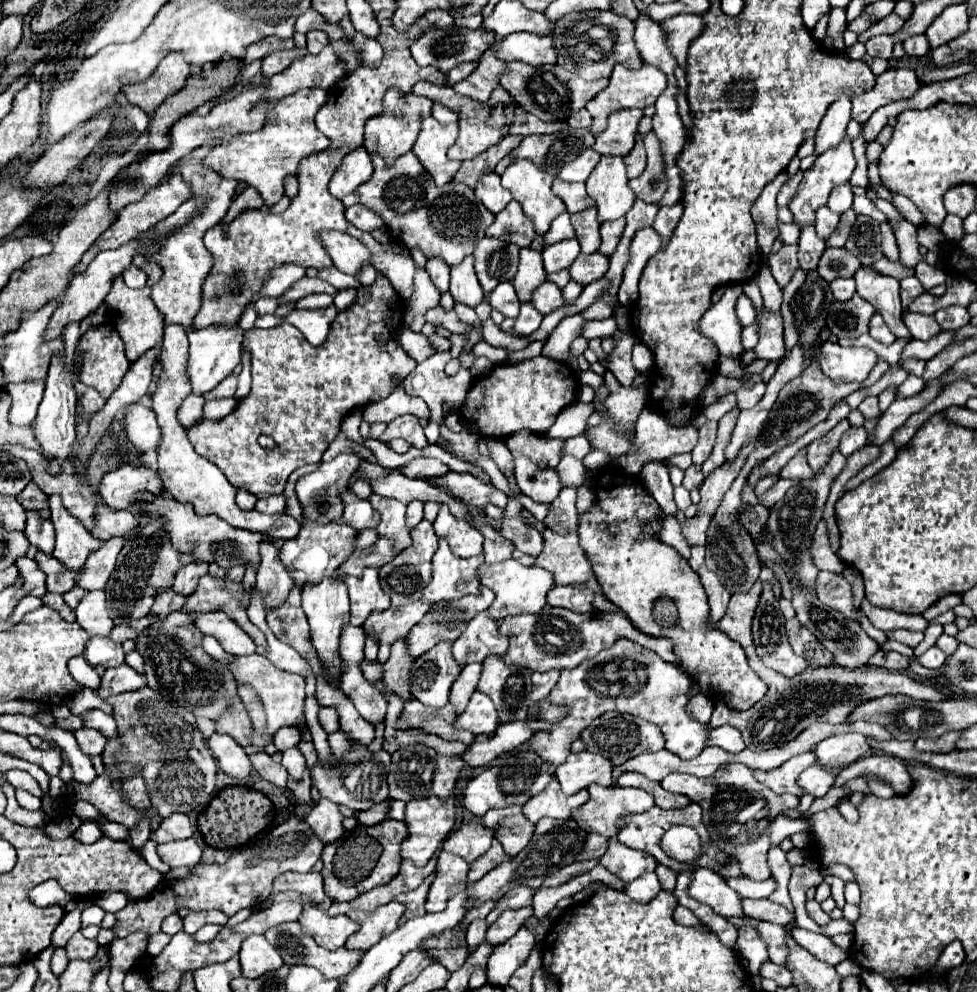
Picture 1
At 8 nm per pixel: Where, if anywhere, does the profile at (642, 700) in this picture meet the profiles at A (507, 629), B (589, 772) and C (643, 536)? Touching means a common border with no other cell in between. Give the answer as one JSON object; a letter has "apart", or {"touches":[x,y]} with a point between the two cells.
{"A":{"touches":[631,641]},"B":{"touches":[561,764]},"C":{"touches":[684,669]}}

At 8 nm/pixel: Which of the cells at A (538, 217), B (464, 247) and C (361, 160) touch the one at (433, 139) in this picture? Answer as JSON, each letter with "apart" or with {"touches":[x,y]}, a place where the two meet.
{"A":"apart","B":{"touches":[427,171]},"C":"apart"}

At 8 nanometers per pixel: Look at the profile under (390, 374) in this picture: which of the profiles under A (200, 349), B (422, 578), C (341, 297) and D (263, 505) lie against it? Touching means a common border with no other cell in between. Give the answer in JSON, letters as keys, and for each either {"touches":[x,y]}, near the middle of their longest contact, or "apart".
{"A":{"touches":[242,340]},"B":"apart","C":{"touches":[352,303]},"D":{"touches":[269,496]}}

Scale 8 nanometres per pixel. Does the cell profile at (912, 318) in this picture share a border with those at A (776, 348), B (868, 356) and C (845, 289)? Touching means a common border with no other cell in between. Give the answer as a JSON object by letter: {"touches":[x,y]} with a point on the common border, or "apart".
{"A":"apart","B":"apart","C":"apart"}

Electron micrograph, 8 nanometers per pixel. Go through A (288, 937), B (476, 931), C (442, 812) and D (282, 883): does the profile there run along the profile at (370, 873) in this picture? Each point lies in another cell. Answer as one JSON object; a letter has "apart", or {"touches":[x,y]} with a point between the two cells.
{"A":"apart","B":"apart","C":{"touches":[403,840]},"D":{"touches":[323,885]}}

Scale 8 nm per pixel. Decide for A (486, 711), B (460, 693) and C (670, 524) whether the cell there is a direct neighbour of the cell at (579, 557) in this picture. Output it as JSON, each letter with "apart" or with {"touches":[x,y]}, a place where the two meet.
{"A":"apart","B":"apart","C":"apart"}

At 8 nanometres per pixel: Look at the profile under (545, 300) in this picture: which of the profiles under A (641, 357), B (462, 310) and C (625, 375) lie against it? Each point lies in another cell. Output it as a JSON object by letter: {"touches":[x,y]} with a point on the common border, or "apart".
{"A":"apart","B":"apart","C":"apart"}

